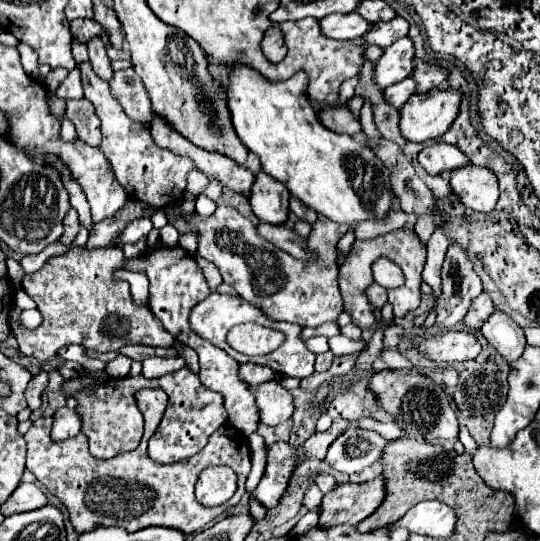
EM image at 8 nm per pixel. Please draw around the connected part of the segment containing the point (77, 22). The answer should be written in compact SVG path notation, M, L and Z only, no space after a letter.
M74 19L70 21L70 33L78 37L78 41L86 43L90 37L102 37L106 29L96 19Z

